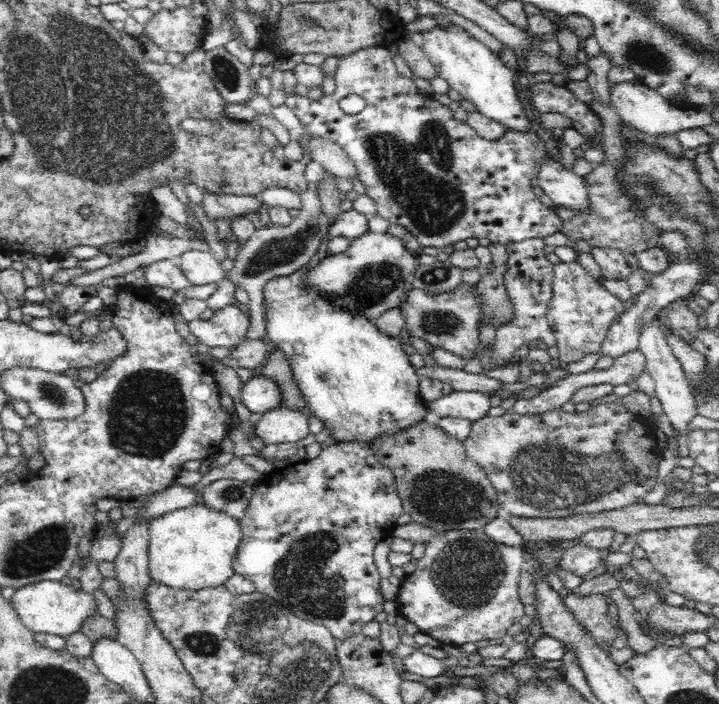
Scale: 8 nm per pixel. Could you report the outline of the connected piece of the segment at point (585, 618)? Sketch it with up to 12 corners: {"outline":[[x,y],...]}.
{"outline":[[572,592],[568,609],[600,643],[616,640],[604,594]]}

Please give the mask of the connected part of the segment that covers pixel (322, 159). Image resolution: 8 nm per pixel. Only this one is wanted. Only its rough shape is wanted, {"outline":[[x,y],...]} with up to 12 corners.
{"outline":[[314,137],[312,161],[340,178],[357,178],[356,165],[336,143]]}

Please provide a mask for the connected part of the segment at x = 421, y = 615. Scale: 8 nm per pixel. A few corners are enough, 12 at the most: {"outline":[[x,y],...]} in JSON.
{"outline":[[438,531],[398,614],[465,648],[525,621],[527,548]]}

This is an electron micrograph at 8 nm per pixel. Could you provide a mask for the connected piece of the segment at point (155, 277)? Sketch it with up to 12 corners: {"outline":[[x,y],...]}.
{"outline":[[174,259],[144,268],[147,287],[193,286]]}

